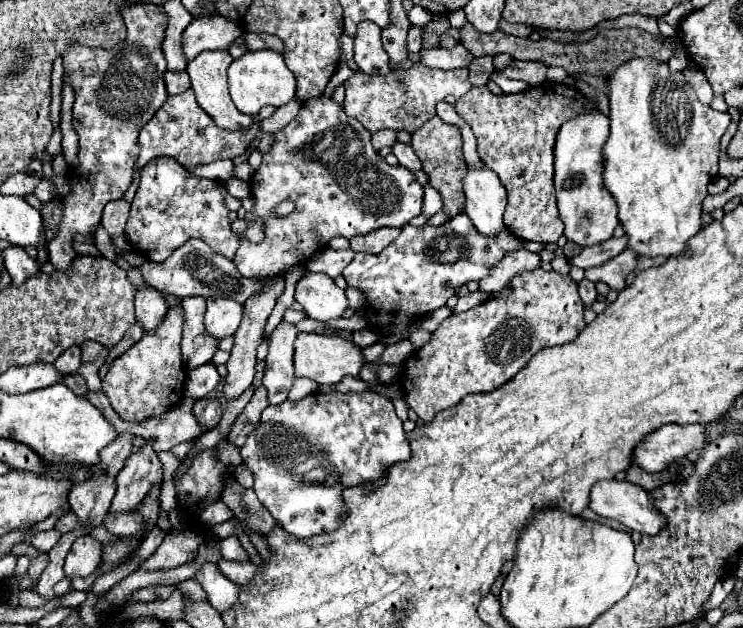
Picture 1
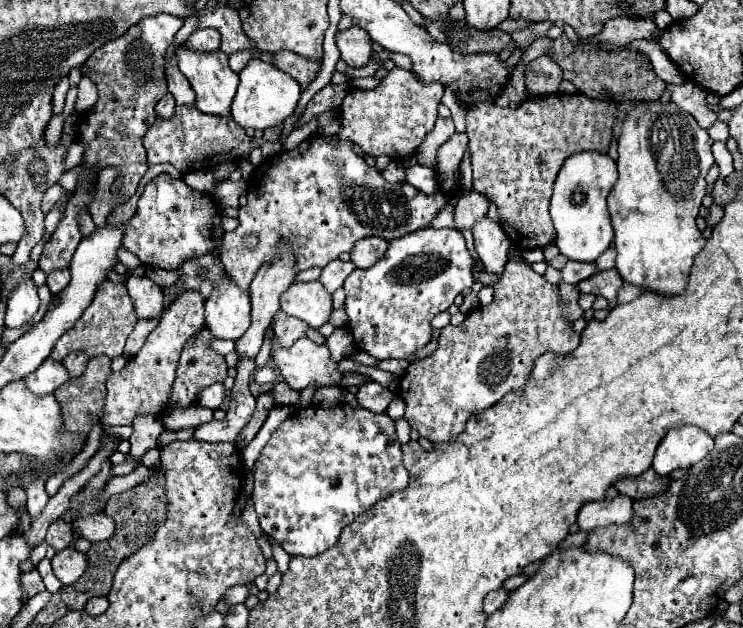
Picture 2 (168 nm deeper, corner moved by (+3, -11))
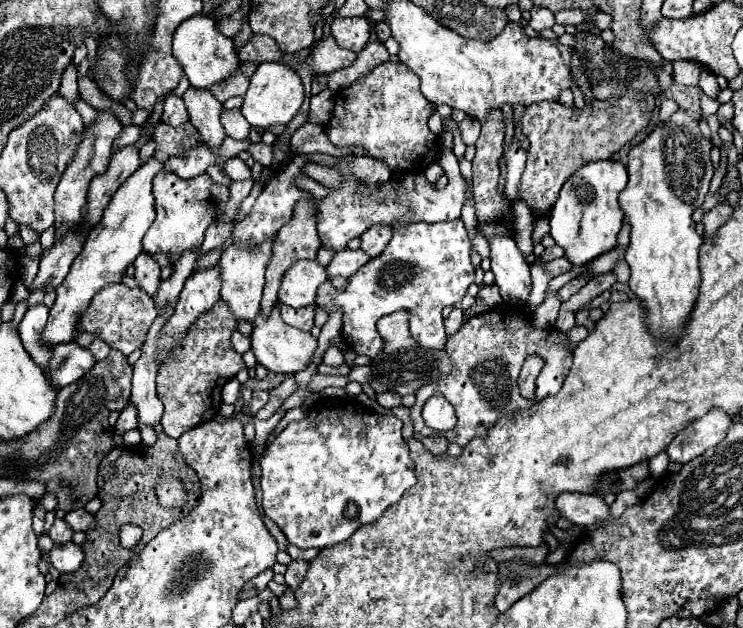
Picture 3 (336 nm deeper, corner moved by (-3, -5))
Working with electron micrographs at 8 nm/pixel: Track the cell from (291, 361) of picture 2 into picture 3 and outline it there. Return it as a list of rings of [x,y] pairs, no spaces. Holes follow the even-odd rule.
[[[276,303],[272,307],[272,313],[268,317],[262,317],[262,313],[256,315],[250,339],[252,339],[252,351],[258,359],[258,363],[274,373],[296,373],[296,371],[306,369],[316,351],[316,339],[310,333],[290,327],[288,323],[282,321],[280,303]]]

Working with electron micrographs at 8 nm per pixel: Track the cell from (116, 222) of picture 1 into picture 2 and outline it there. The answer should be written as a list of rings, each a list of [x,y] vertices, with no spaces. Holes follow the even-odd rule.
[[[136,192],[127,202],[119,205],[112,213],[107,217],[107,222],[116,226],[118,224],[127,225],[129,220],[136,213],[136,207],[140,194]]]

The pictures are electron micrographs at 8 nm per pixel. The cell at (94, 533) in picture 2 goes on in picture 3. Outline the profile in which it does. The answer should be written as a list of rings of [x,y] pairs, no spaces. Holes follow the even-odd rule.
[[[74,509],[74,511],[66,513],[64,521],[66,521],[66,525],[68,525],[72,531],[86,531],[86,529],[92,527],[94,515],[90,515],[90,513],[84,511],[84,509]]]

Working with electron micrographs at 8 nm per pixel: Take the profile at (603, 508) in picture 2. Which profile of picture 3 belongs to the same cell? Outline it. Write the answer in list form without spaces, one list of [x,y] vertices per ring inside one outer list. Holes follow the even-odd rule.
[[[560,493],[556,497],[556,509],[564,519],[580,527],[590,527],[610,515],[604,499],[594,493]]]

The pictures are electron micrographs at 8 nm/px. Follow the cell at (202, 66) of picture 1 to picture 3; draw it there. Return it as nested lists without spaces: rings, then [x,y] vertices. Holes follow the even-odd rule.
[[[200,13],[178,25],[174,33],[174,57],[184,67],[190,85],[196,89],[206,89],[218,81],[228,79],[240,65],[232,39],[218,33],[216,21],[210,15],[200,15]]]

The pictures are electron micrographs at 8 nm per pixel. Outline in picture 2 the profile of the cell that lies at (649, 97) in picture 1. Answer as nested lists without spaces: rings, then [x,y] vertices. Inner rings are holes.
[[[638,101],[636,107],[626,113],[618,137],[618,181],[608,195],[608,209],[616,231],[616,269],[624,281],[666,295],[676,295],[686,289],[694,257],[706,245],[706,239],[696,227],[696,217],[706,195],[706,173],[714,163],[714,155],[710,151],[712,143],[714,139],[710,139],[708,131],[698,127],[698,121],[688,111],[682,111],[674,101]]]

